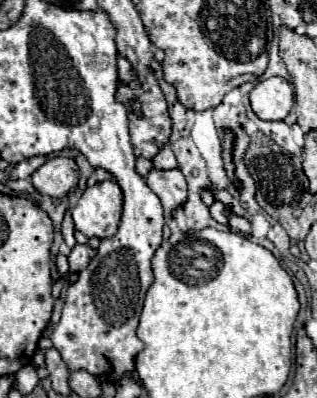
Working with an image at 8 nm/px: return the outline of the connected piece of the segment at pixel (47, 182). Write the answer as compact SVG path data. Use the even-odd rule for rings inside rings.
M69 157L47 159L33 175L33 187L49 197L65 197L79 181L79 169Z

